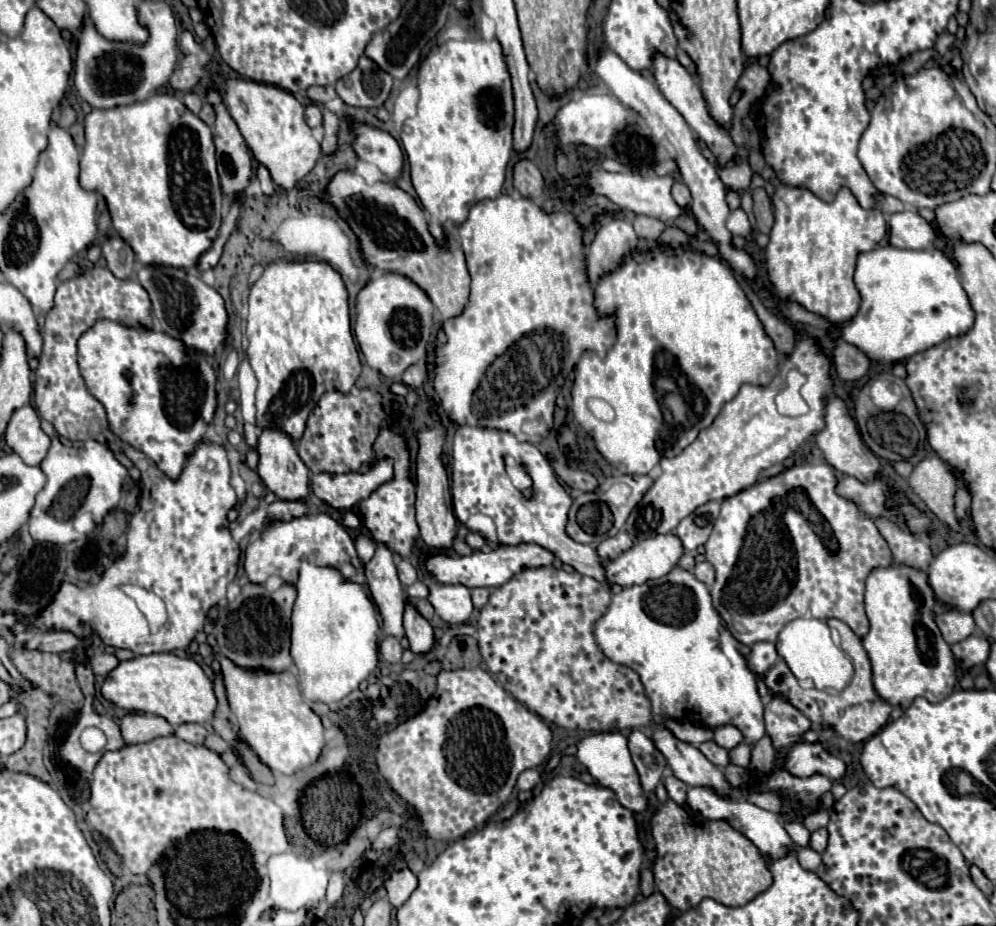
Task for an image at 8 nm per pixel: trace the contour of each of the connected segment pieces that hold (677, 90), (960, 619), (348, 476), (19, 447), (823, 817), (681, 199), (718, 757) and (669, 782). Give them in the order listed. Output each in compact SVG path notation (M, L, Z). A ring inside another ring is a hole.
M654 53L652 55L652 79L654 79L654 85L660 89L660 93L680 111L680 115L686 119L686 123L692 127L692 131L708 145L708 149L720 163L726 163L728 159L732 159L738 153L738 147L734 145L730 133L710 117L696 79L688 73L688 69L684 65L680 65L678 59L670 59L670 57L664 57L662 53Z
M946 611L946 613L936 615L936 625L938 625L944 641L948 641L948 645L964 641L976 629L972 615L962 613L962 611Z
M382 459L366 473L344 473L332 477L332 473L312 475L312 493L324 499L334 509L352 509L358 501L368 497L382 483L392 479L392 461Z
M32 405L16 409L8 421L4 439L26 465L40 465L50 449L50 437L40 429L40 417Z
M818 808L809 815L805 816L802 824L812 833L816 829L826 827L830 817L826 809Z
M676 179L672 185L672 197L680 207L686 207L690 203L690 189L682 181Z
M706 741L706 743L702 743L698 749L706 755L708 761L712 761L712 763L714 763L716 767L720 767L720 769L724 769L724 767L730 763L730 759L728 759L728 751L726 751L724 747L716 745L714 741Z
M668 775L664 779L664 785L666 785L666 791L670 795L672 801L676 801L678 805L684 805L686 803L686 793L688 793L688 785L682 783L680 779L676 779L674 775Z

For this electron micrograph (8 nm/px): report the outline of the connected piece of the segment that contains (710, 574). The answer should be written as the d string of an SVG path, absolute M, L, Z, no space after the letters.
M708 561L696 563L696 567L694 567L694 577L710 587L710 585L714 583L714 569L712 569L712 565L710 565Z

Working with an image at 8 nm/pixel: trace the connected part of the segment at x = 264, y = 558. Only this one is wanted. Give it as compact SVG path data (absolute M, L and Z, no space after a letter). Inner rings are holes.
M316 513L314 517L300 517L292 521L276 521L272 525L266 525L256 537L252 537L252 543L248 545L244 553L244 571L250 583L264 585L270 575L278 575L286 583L294 583L298 577L300 561L304 557L316 557L316 565L332 565L334 569L340 569L344 573L346 581L356 581L358 585L366 583L364 577L364 563L360 561L352 537L346 533L346 529L330 519L326 513Z

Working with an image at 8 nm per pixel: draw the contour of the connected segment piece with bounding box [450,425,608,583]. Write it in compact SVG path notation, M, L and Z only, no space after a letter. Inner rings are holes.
M462 425L456 429L452 439L452 461L450 461L450 479L452 479L452 503L454 515L460 523L466 523L470 515L482 513L494 519L498 527L496 545L520 545L520 543L538 543L550 549L556 559L574 567L582 575L590 575L600 583L608 583L604 577L602 559L590 545L572 541L566 535L566 517L572 505L570 495L558 483L554 469L540 453L538 447L530 443L518 443L512 433L500 433L494 429L480 429ZM504 457L512 457L528 469L532 477L532 489L524 493L516 489L506 473Z

